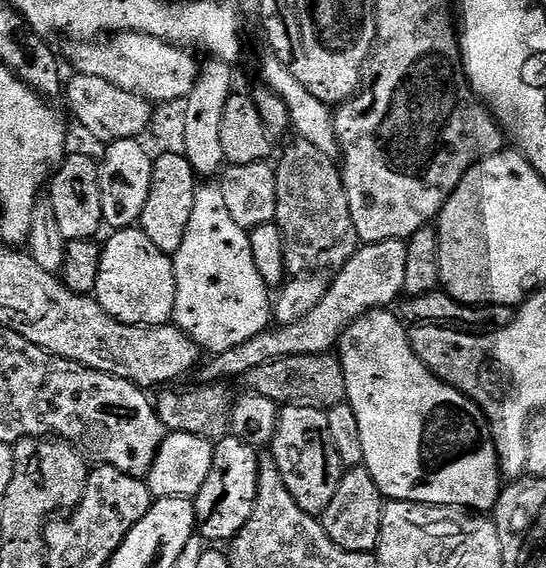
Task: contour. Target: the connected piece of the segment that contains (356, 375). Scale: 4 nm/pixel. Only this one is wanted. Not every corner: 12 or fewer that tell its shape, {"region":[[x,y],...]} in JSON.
{"region":[[371,309],[336,356],[391,501],[493,510],[482,408]]}

